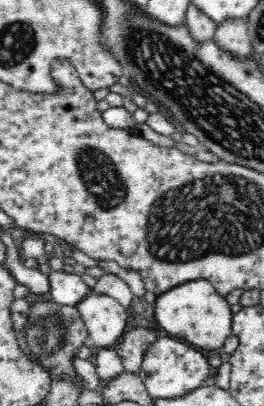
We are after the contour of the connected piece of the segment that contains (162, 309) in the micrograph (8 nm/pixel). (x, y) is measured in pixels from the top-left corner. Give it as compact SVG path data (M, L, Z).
M204 279L190 280L157 296L155 319L158 324L177 338L184 338L191 346L218 350L232 335L232 309L211 282Z

